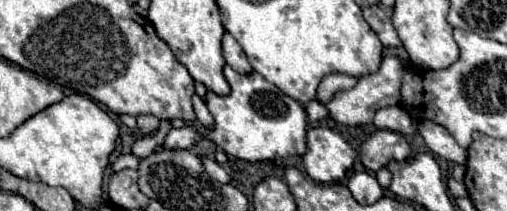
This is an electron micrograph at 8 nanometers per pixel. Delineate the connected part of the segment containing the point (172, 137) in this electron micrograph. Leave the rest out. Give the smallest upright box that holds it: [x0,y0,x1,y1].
[163,125,201,149]

